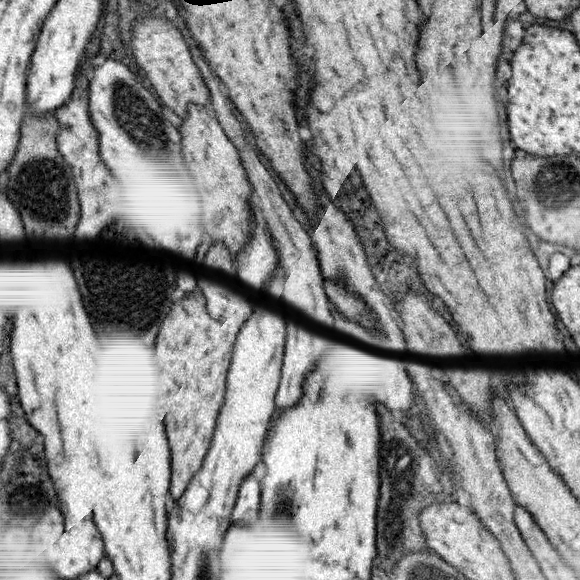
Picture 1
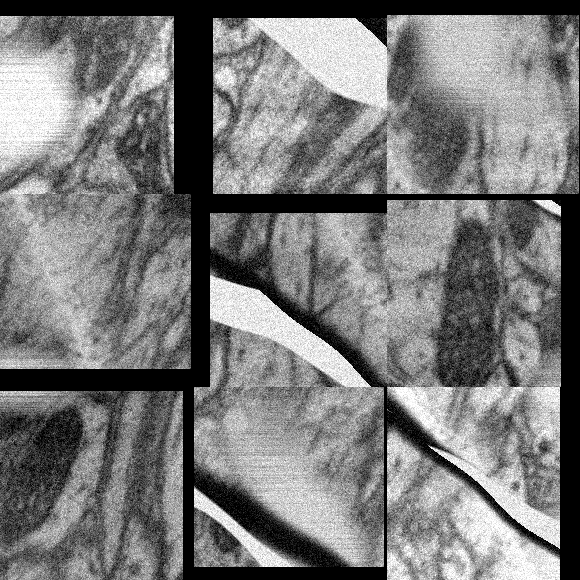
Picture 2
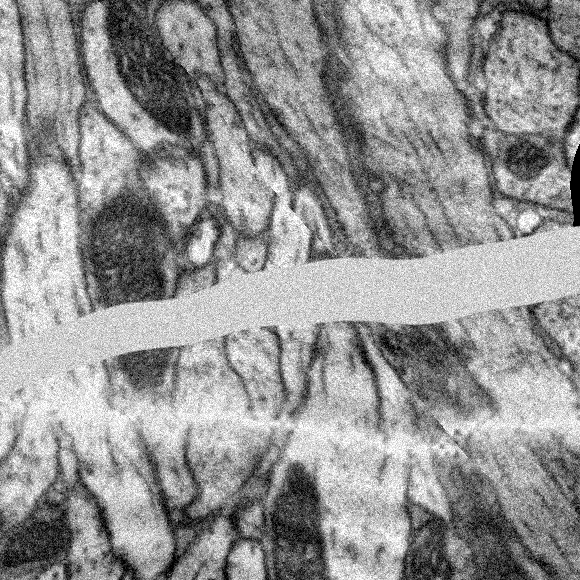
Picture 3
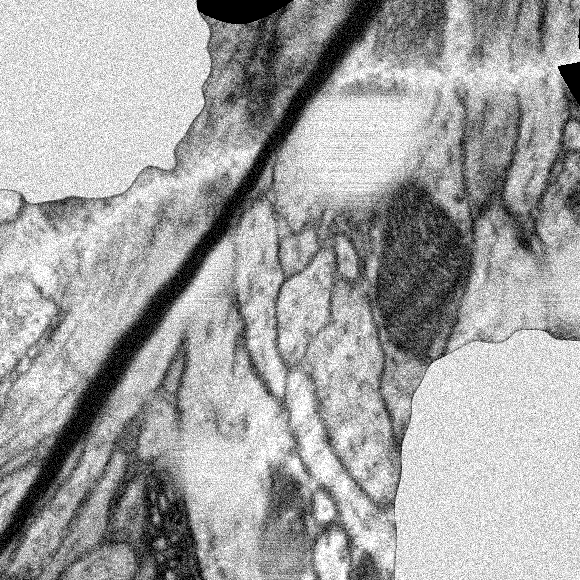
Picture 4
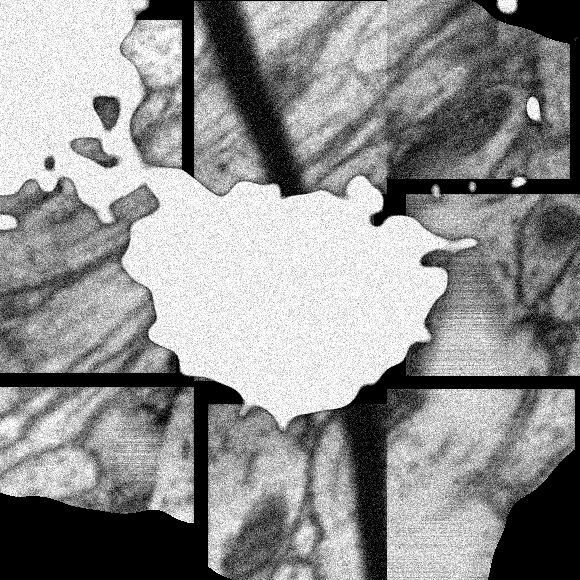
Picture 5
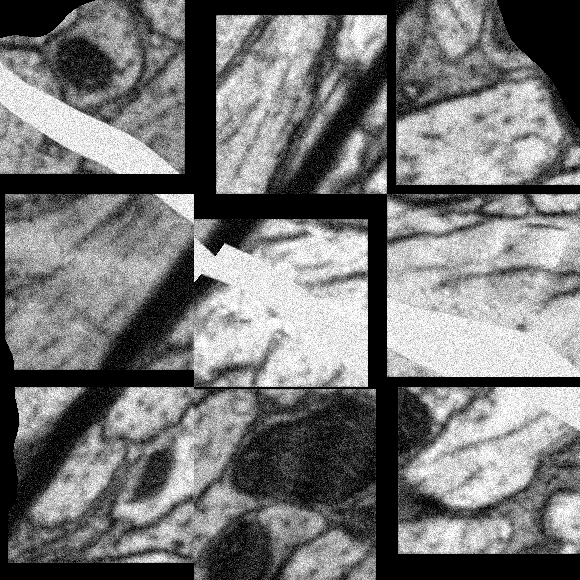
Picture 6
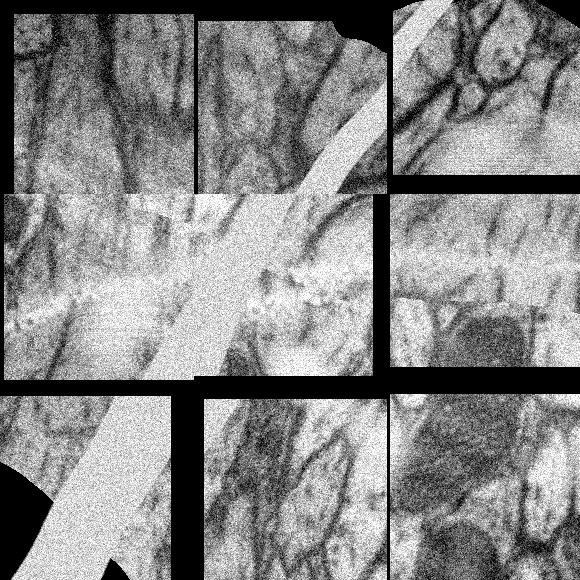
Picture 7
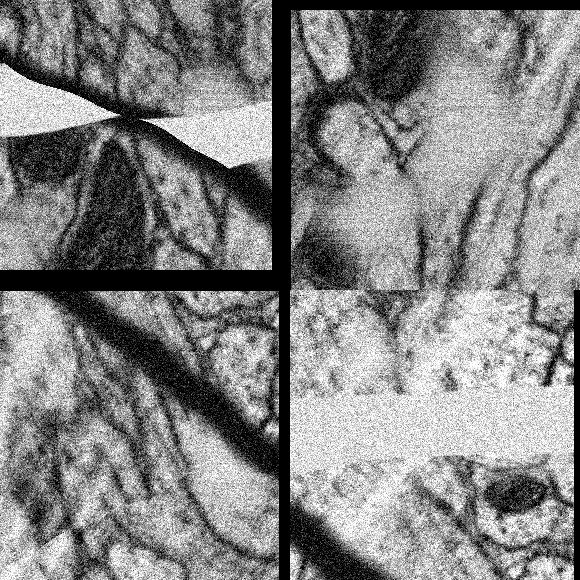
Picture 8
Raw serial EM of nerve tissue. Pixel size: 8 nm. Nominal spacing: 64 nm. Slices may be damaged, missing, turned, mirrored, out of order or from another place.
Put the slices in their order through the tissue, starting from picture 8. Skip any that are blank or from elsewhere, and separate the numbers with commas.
8, 7, 6, 1, 5, 4, 3, 2

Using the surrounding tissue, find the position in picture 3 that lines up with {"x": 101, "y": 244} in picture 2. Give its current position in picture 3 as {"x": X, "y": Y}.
{"x": 258, "y": 10}

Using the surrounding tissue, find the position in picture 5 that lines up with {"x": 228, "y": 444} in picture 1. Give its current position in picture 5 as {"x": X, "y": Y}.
{"x": 347, "y": 506}

